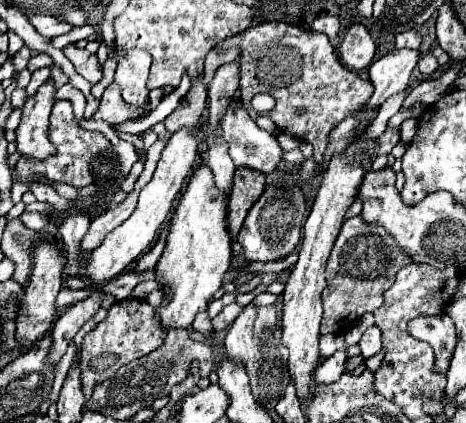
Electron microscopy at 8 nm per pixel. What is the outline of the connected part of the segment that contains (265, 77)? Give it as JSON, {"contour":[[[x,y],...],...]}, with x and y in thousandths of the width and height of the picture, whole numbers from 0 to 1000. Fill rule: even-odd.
{"contour":[[[569,50],[569,54],[552,59],[552,64],[534,64],[526,78],[483,92],[470,111],[479,111],[479,116],[513,111],[517,116],[517,220],[513,220],[513,239],[530,258],[534,277],[552,281],[556,272],[573,272],[577,281],[590,286],[599,310],[629,314],[637,329],[667,338],[672,352],[676,352],[676,385],[680,390],[693,390],[693,366],[697,366],[697,352],[706,343],[710,310],[740,277],[749,277],[753,267],[766,267],[792,239],[796,215],[800,215],[796,191],[783,191],[766,173],[758,173],[745,158],[736,158],[736,149],[727,144],[715,106],[706,102],[706,92],[697,83],[676,78],[667,69],[655,69],[655,64],[620,59],[612,50]],[[552,220],[577,220],[594,239],[590,262],[552,267],[539,253],[539,234]],[[646,253],[659,258],[650,272],[637,267]]]}

